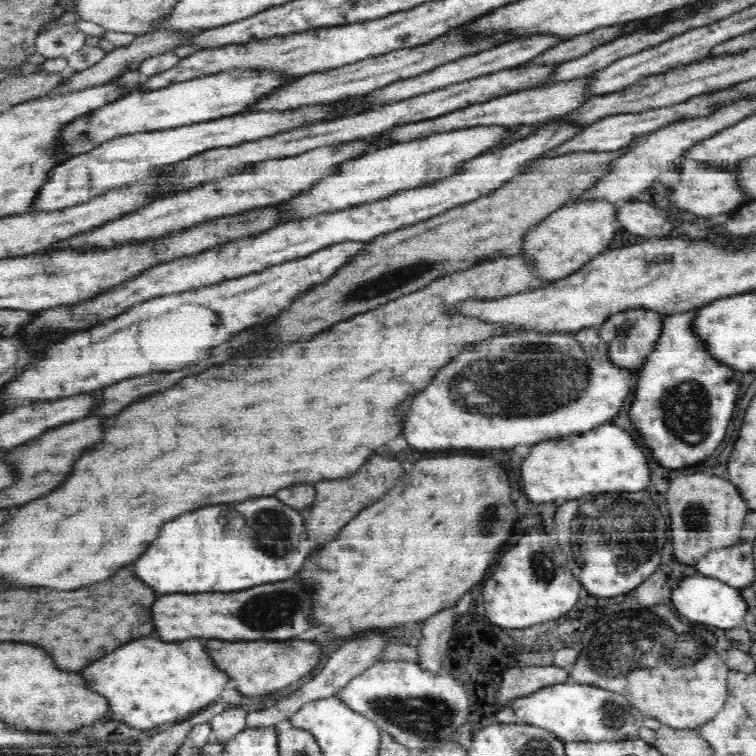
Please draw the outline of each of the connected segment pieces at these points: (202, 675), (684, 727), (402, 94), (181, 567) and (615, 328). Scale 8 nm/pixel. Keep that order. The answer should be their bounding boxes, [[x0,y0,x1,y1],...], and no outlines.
[[82,638,228,730],[567,652,730,731],[366,33,563,109],[134,496,310,592],[598,310,663,371]]

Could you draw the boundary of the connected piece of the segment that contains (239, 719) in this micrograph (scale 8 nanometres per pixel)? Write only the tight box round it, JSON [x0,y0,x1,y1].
[209,707,248,745]

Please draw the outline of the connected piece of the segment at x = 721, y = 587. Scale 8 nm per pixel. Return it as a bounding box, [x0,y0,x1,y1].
[672,576,747,630]

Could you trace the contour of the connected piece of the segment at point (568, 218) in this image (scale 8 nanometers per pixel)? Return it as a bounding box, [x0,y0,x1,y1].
[522,199,618,282]

